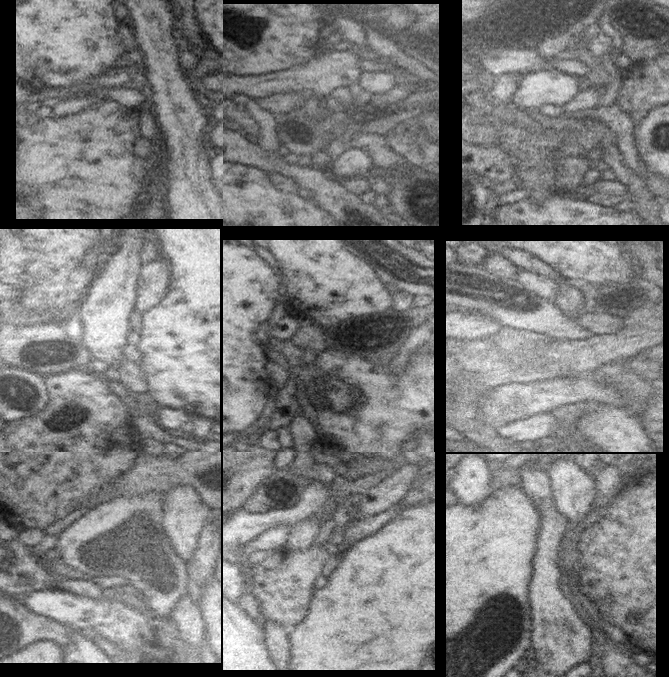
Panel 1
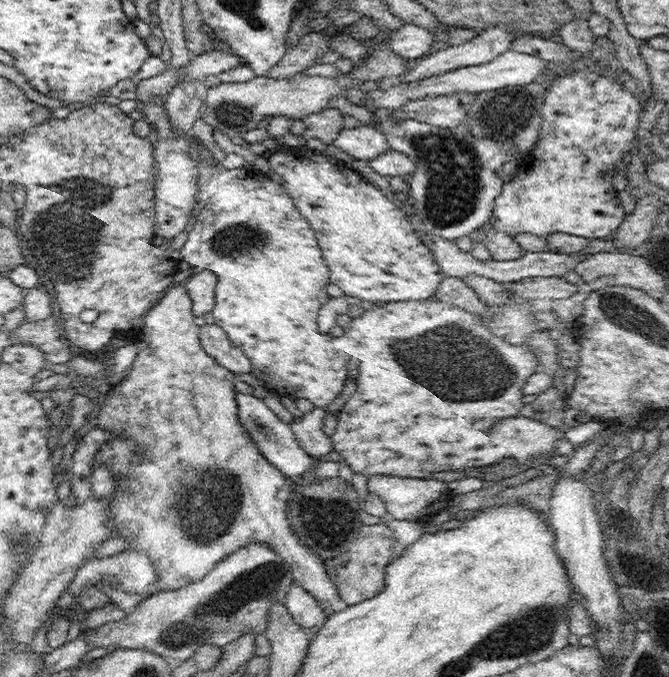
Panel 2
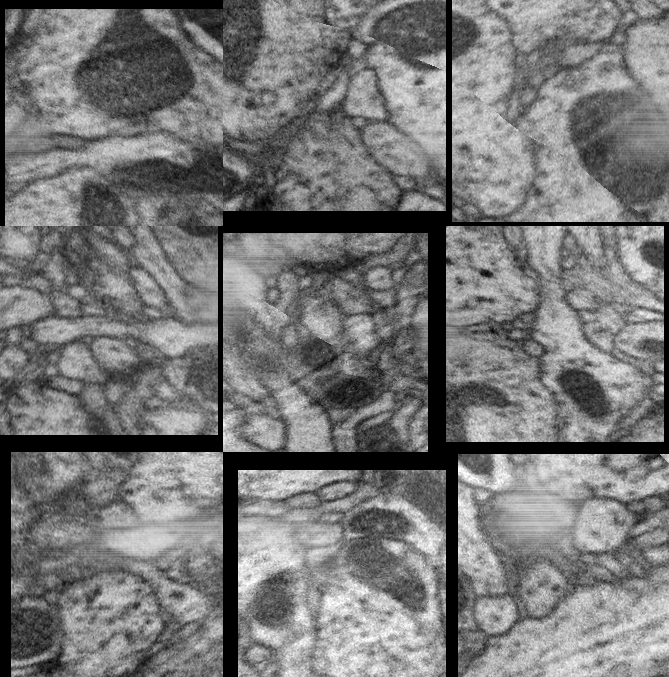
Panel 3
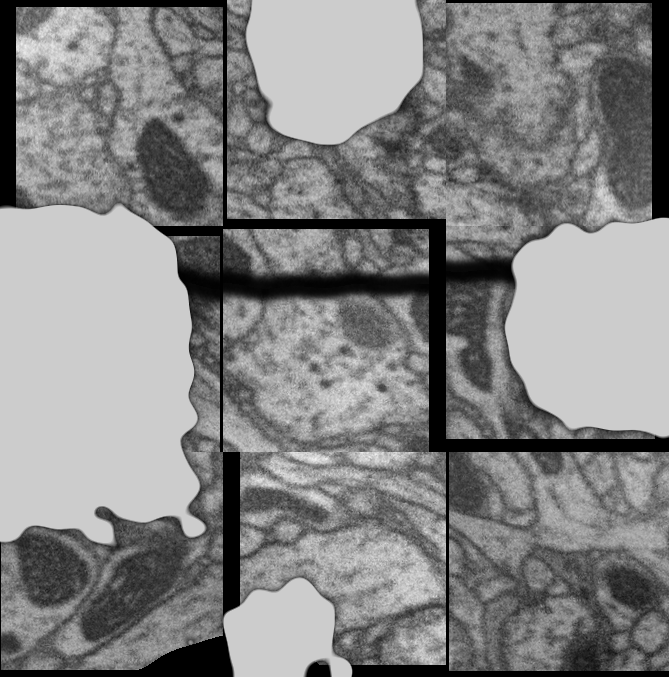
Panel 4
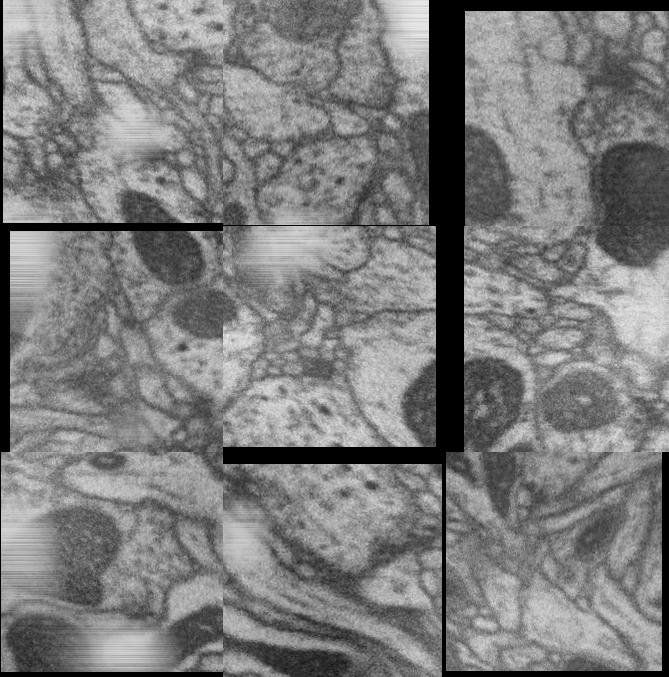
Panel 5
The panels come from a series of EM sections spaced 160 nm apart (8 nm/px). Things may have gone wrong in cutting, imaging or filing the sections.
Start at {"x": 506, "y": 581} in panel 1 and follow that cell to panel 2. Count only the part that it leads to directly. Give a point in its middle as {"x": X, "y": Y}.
{"x": 461, "y": 604}

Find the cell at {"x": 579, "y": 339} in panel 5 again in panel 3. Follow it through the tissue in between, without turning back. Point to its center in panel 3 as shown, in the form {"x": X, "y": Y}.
{"x": 316, "y": 534}

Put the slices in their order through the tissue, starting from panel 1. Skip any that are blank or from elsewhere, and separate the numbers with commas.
1, 2, 3, 4, 5

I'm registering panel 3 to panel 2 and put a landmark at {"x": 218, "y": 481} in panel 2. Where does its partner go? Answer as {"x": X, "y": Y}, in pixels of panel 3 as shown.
{"x": 165, "y": 57}

